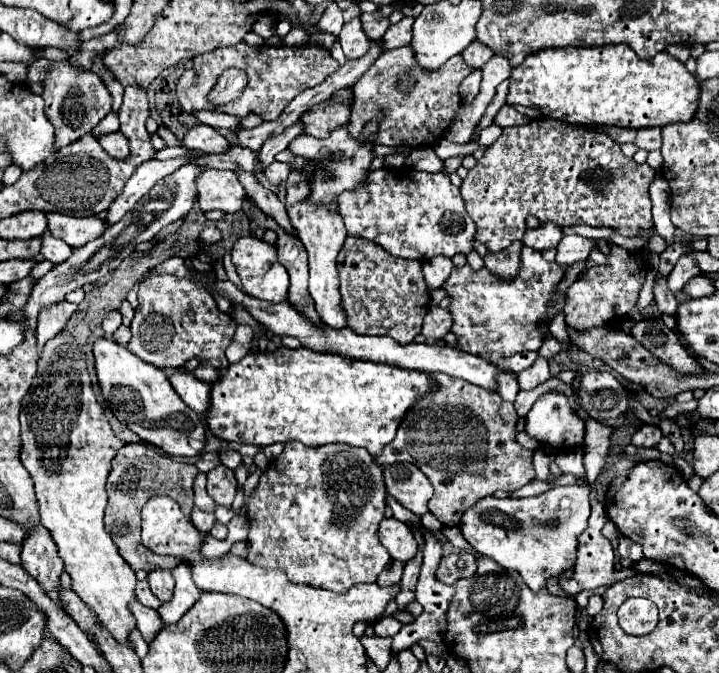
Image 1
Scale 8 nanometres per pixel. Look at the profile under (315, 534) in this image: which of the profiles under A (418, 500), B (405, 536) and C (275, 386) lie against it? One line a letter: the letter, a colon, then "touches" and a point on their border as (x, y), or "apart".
A: touches (384, 482)
B: touches (381, 543)
C: touches (331, 443)

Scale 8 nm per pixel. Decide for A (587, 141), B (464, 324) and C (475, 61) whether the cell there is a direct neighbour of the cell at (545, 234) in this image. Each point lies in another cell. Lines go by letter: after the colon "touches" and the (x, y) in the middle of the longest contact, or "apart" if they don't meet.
A: touches (552, 222)
B: touches (532, 248)
C: apart

